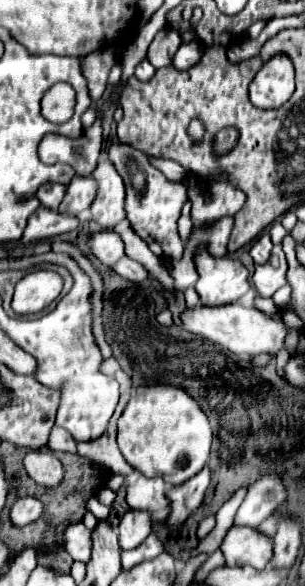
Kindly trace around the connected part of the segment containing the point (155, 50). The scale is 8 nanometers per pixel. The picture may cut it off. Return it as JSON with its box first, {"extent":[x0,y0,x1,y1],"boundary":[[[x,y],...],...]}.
{"extent":[147,29,181,69],"boundary":[[[173,29],[159,31],[147,51],[149,63],[153,63],[155,69],[173,65],[173,57],[175,57],[179,45],[181,45],[181,37],[177,31],[173,31]]]}

